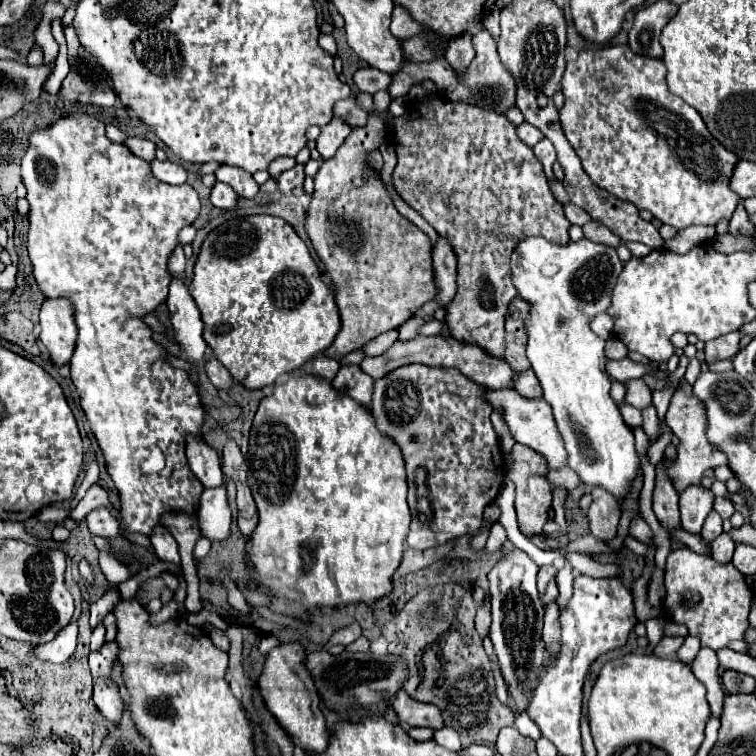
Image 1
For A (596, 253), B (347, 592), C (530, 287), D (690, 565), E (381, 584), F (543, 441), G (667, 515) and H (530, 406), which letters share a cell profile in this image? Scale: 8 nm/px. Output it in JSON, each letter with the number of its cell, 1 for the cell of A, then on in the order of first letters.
{"A":1,"B":2,"C":1,"D":3,"E":2,"F":4,"G":5,"H":4}

